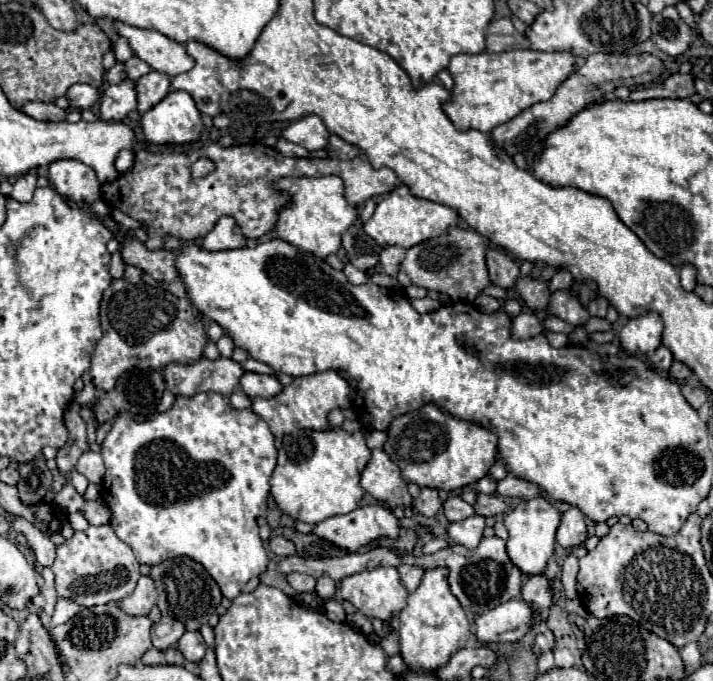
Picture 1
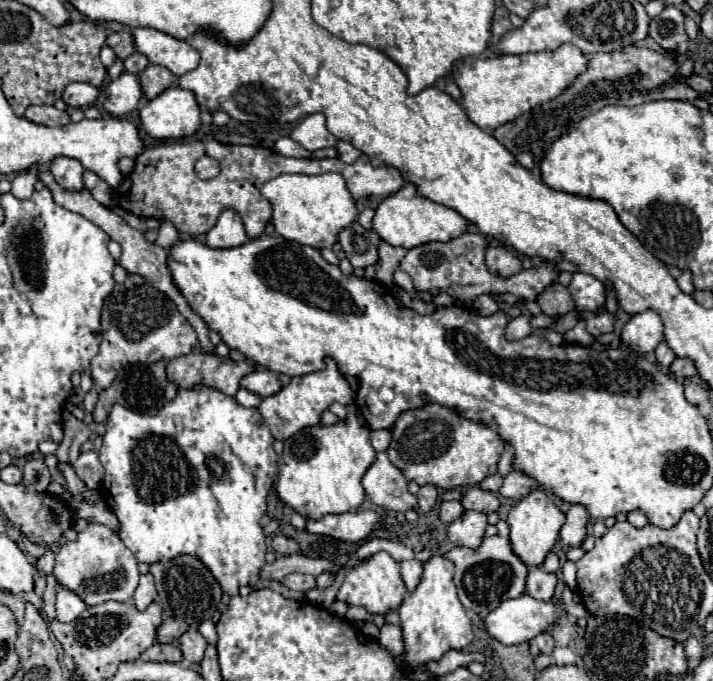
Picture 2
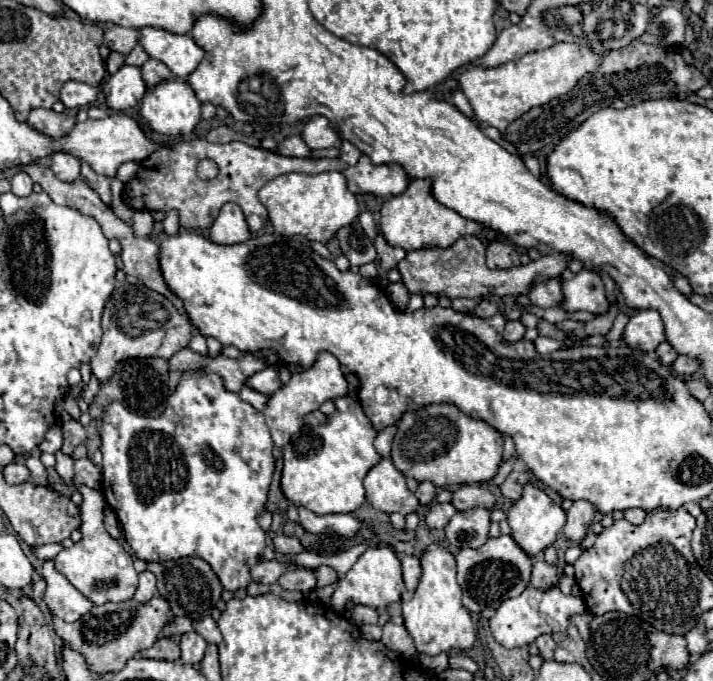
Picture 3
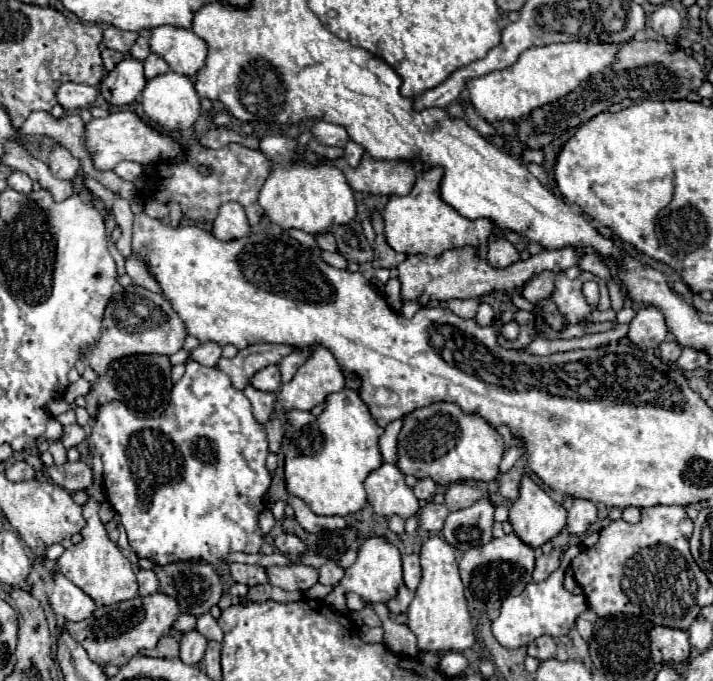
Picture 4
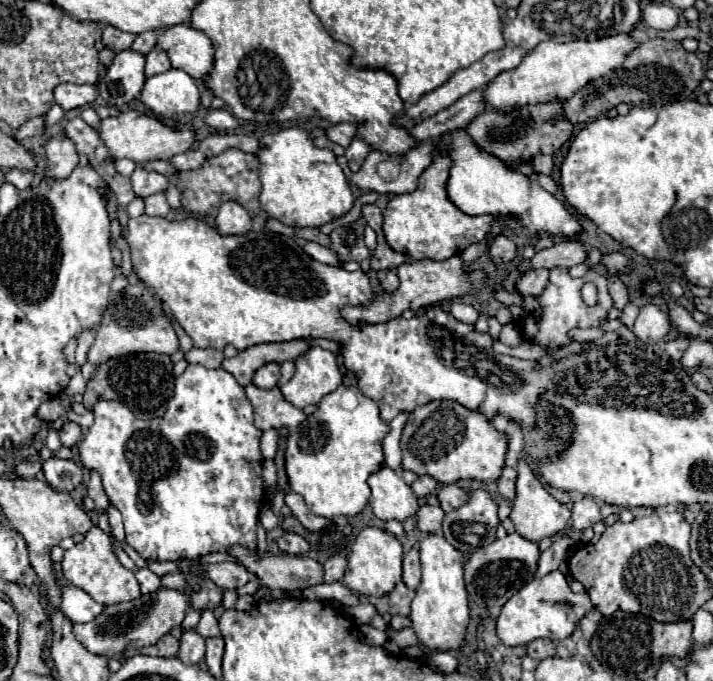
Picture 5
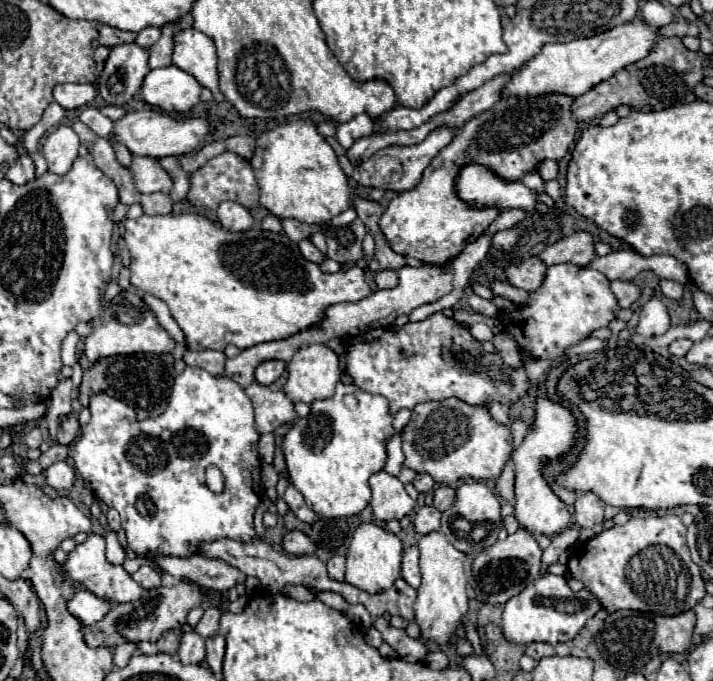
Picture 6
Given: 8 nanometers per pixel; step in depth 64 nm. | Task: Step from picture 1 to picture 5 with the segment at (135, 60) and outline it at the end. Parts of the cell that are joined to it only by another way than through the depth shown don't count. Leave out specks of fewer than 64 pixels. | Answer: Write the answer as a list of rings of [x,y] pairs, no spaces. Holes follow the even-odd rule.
[[[142,32],[142,34],[136,36],[132,48],[134,48],[136,52],[140,52],[140,54],[146,56],[146,54],[154,48],[154,44],[156,44],[156,32]]]

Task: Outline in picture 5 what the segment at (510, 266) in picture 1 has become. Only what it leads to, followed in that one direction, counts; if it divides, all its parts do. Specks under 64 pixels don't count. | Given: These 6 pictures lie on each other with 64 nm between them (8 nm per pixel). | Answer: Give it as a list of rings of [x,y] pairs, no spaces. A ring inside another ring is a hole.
[[[496,236],[488,248],[488,254],[494,264],[508,264],[516,258],[516,244],[506,236]],[[498,258],[502,262],[498,262]]]

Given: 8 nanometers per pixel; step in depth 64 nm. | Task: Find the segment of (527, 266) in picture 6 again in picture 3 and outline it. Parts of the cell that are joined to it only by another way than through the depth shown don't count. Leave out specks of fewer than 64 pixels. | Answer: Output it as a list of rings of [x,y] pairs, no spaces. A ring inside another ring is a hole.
[[[552,278],[552,280],[546,280],[546,282],[538,284],[536,288],[532,288],[532,292],[528,296],[530,296],[532,304],[536,304],[540,308],[552,308],[552,306],[560,306],[564,300],[560,288],[562,288],[560,280]]]

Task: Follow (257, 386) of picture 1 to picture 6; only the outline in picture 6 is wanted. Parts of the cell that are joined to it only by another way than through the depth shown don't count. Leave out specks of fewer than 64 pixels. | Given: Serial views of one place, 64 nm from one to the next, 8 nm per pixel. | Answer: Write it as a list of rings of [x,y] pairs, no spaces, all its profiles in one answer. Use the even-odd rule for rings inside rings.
[[[268,360],[264,364],[260,364],[256,368],[256,382],[262,386],[270,386],[272,382],[276,382],[280,378],[280,374],[284,372],[286,364],[280,360]]]

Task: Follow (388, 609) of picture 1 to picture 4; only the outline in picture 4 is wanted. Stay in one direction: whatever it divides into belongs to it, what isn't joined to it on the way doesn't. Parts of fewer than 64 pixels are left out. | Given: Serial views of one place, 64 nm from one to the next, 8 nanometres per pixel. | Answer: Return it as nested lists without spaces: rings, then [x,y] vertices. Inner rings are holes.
[[[368,538],[358,552],[356,562],[346,570],[344,578],[338,582],[338,586],[334,586],[334,590],[324,598],[326,604],[330,604],[334,610],[344,612],[346,610],[346,594],[354,592],[358,594],[366,604],[374,604],[374,602],[388,602],[398,594],[398,588],[402,586],[402,560],[400,560],[400,552],[396,546],[392,546],[390,542],[386,542],[384,538]]]

